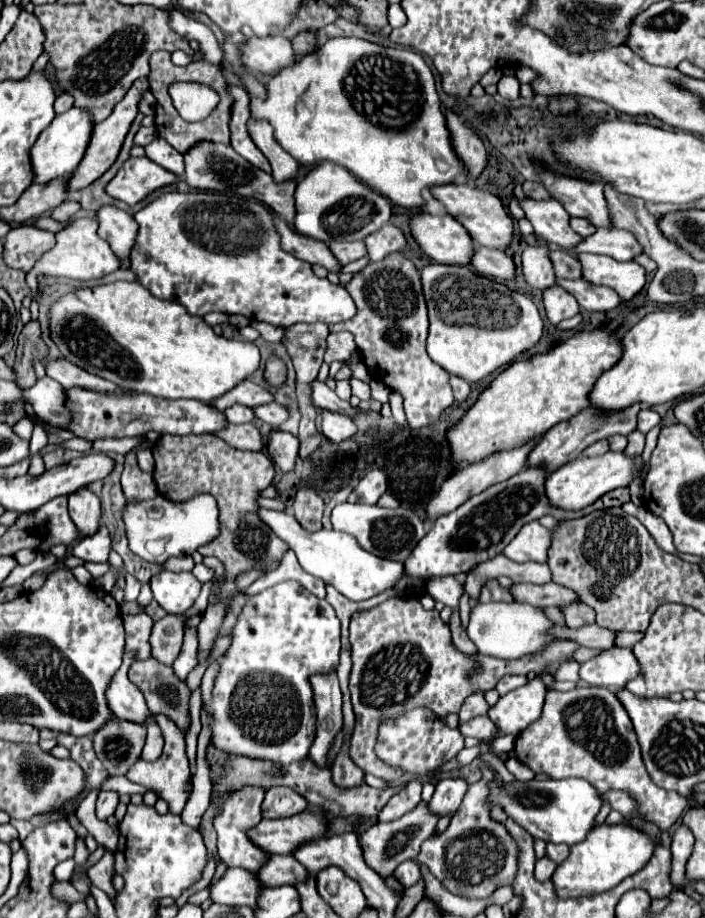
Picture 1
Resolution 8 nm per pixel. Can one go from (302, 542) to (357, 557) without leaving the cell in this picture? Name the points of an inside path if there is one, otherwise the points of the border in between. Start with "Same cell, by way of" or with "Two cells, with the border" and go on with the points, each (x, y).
Same cell, by way of (311, 557)

